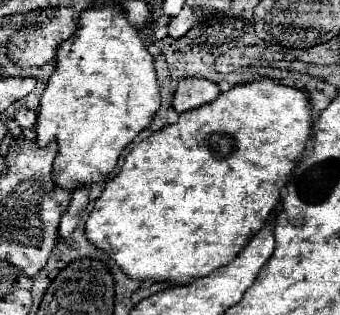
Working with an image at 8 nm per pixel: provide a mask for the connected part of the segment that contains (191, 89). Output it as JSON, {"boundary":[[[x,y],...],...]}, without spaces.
{"boundary":[[[187,77],[179,81],[179,87],[173,95],[173,109],[177,113],[185,113],[189,109],[197,109],[201,105],[211,103],[219,95],[217,83],[199,77]]]}

